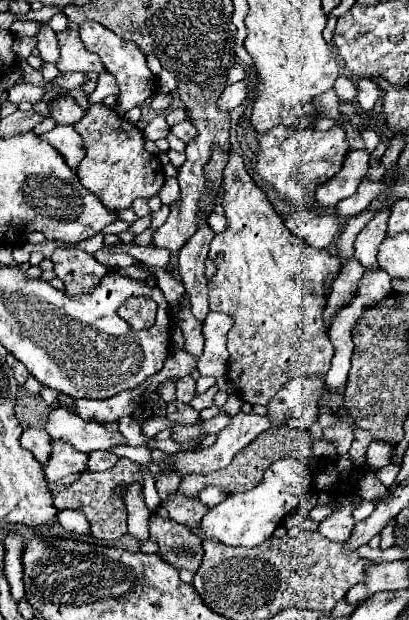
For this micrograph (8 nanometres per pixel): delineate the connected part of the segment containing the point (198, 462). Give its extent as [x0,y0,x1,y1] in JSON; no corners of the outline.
[169,412,269,476]

